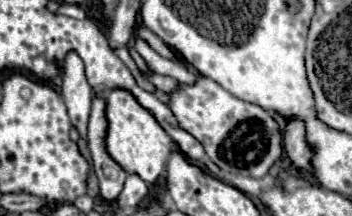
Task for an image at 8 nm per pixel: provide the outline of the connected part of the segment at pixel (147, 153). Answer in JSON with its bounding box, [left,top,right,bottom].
[104,89,174,183]

